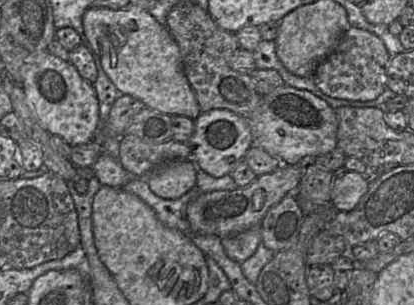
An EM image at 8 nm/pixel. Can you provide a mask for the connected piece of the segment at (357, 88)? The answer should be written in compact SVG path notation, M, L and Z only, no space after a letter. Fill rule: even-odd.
M351 26L334 51L318 65L313 79L316 86L332 98L374 100L387 88L387 68L390 59L390 54L378 36Z

